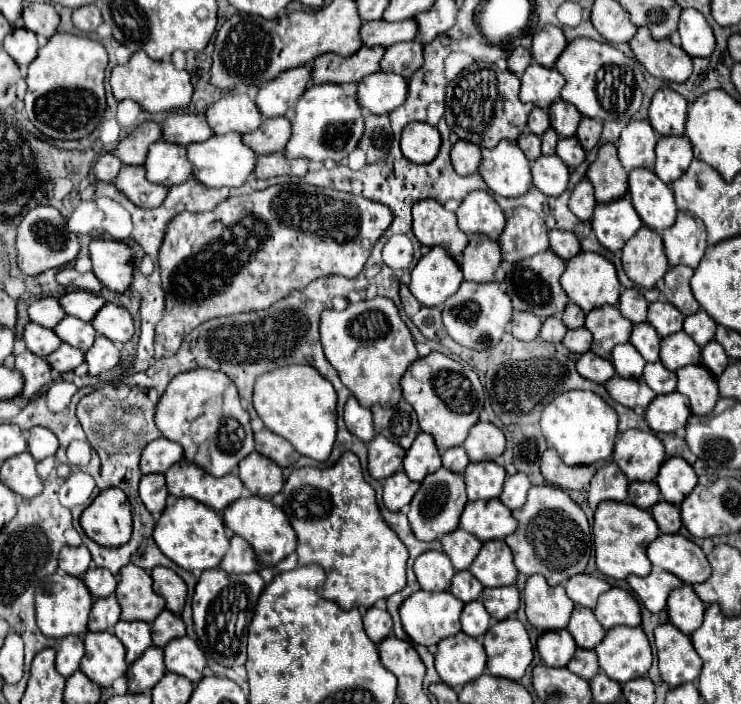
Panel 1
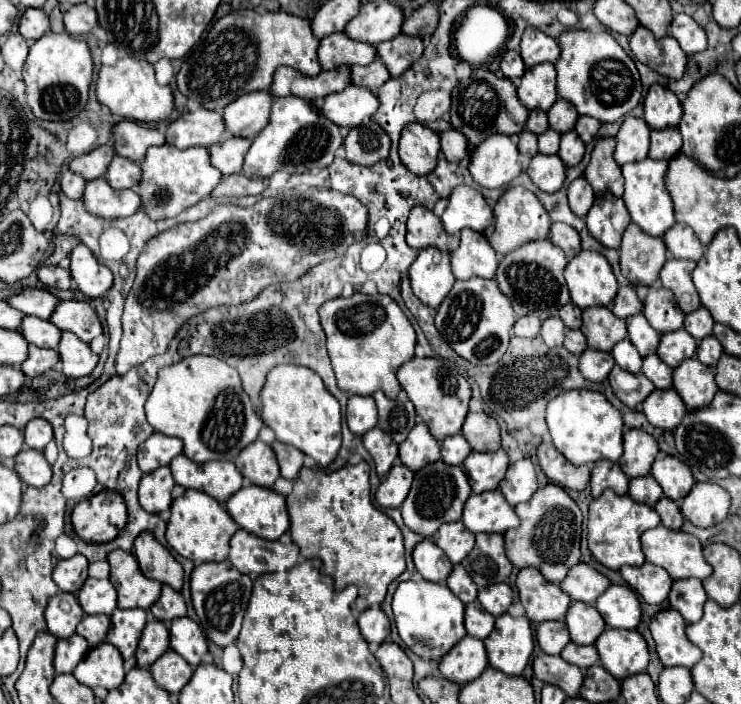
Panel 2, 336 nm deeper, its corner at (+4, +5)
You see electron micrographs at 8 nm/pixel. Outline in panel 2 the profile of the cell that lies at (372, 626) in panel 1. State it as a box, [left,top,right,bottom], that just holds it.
[358,609,390,643]

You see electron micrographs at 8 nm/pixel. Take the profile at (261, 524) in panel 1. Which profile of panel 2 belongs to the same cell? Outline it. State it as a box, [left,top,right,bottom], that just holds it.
[226,485,290,541]

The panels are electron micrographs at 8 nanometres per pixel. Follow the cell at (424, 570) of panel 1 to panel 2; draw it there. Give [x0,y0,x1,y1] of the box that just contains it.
[414,539,454,583]

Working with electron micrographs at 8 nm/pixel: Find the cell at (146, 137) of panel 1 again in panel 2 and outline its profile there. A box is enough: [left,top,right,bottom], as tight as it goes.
[68,145,114,181]

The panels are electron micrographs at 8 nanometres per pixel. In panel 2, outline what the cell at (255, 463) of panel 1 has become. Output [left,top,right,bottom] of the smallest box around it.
[234,441,280,487]

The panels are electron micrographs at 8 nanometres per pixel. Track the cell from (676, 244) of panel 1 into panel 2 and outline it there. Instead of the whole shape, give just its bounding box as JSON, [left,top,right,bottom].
[664,223,704,261]

